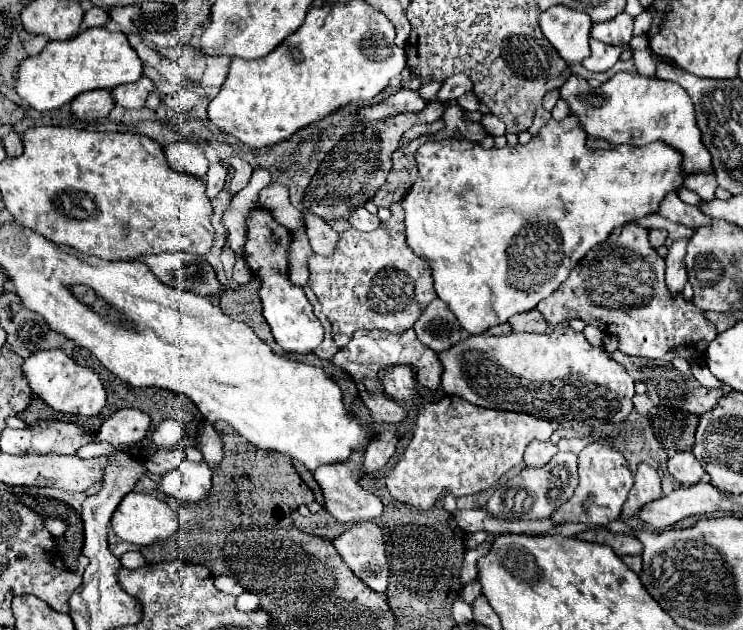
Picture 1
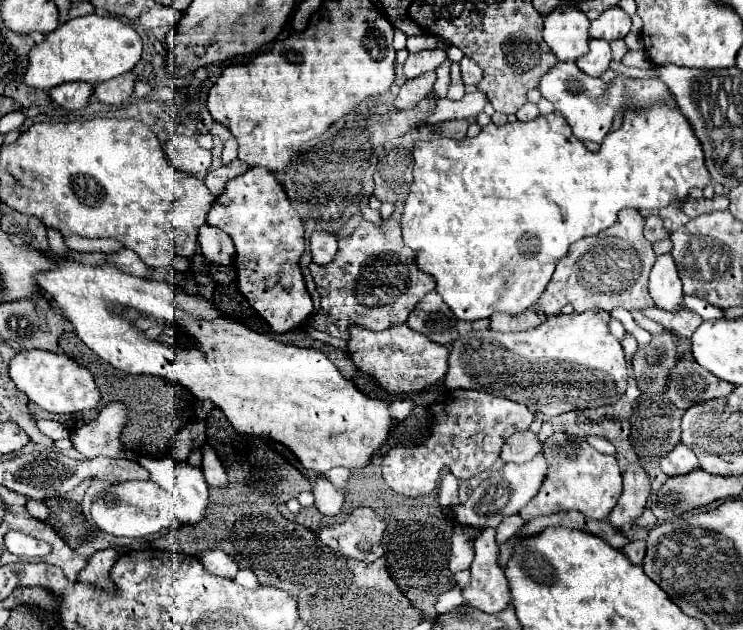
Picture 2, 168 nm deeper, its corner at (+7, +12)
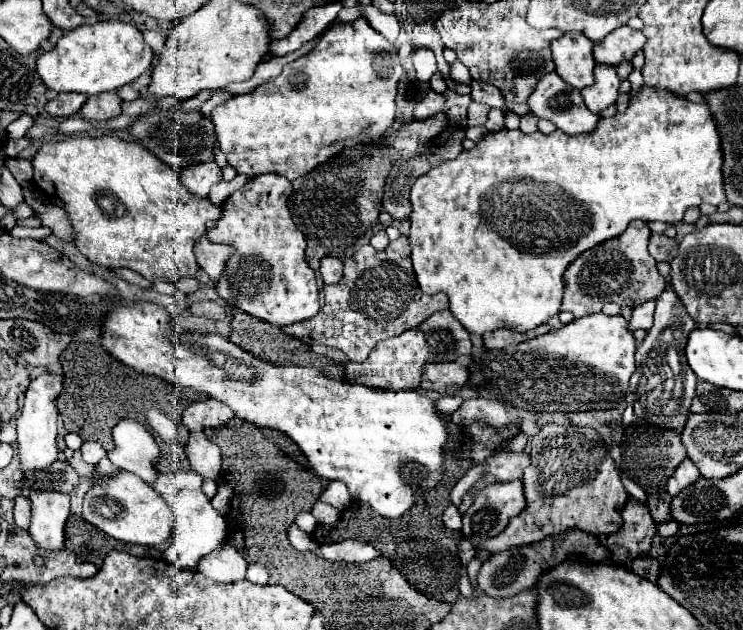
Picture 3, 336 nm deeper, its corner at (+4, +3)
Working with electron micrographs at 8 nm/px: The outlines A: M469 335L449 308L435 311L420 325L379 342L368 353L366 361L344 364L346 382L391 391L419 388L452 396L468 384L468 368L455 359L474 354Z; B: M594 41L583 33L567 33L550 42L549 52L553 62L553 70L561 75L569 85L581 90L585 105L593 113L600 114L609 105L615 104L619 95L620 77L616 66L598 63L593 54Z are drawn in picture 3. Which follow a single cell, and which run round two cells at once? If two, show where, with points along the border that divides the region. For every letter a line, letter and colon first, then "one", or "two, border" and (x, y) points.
A: two, border (454, 361), (429, 361), (421, 370), (418, 387)
B: two, border (596, 62), (593, 68), (593, 81), (581, 90)

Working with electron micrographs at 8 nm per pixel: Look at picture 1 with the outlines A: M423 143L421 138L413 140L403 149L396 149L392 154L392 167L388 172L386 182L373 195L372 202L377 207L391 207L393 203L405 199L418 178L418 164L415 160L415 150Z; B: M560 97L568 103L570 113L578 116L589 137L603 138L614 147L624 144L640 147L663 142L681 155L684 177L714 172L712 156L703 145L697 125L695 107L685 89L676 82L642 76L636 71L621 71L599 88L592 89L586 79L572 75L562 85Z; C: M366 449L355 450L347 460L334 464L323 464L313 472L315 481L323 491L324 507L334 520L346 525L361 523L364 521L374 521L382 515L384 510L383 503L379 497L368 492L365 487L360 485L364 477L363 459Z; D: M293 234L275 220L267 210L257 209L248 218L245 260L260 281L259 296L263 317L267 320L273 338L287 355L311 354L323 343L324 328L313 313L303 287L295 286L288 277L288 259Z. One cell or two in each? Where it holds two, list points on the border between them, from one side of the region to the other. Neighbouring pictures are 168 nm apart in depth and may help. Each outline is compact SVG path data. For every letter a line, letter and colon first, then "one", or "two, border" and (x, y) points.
A: one
B: one
C: one
D: one

